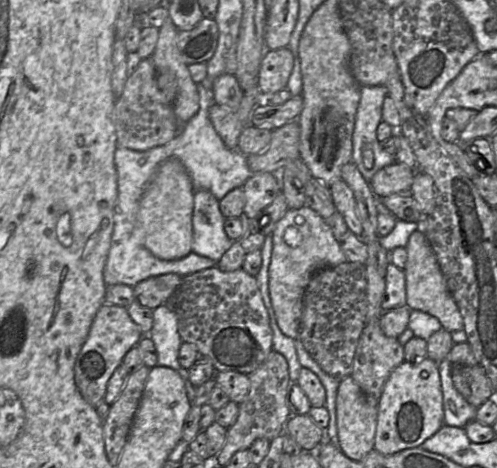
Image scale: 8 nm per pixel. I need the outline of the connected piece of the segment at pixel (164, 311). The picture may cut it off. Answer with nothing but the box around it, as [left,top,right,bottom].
[144,299,196,406]

